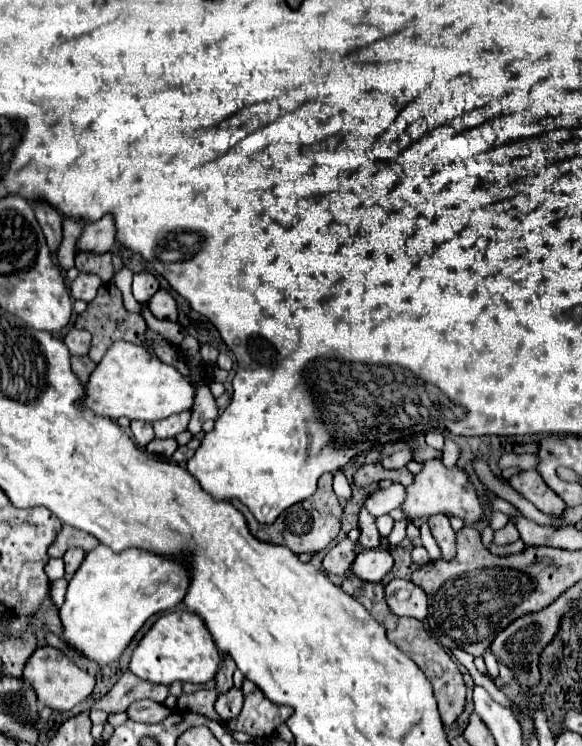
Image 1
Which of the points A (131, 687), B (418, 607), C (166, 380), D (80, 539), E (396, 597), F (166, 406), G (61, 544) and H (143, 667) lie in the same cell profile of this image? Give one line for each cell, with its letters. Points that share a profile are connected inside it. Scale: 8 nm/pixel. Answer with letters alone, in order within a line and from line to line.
A
B E
C F
D G
H

